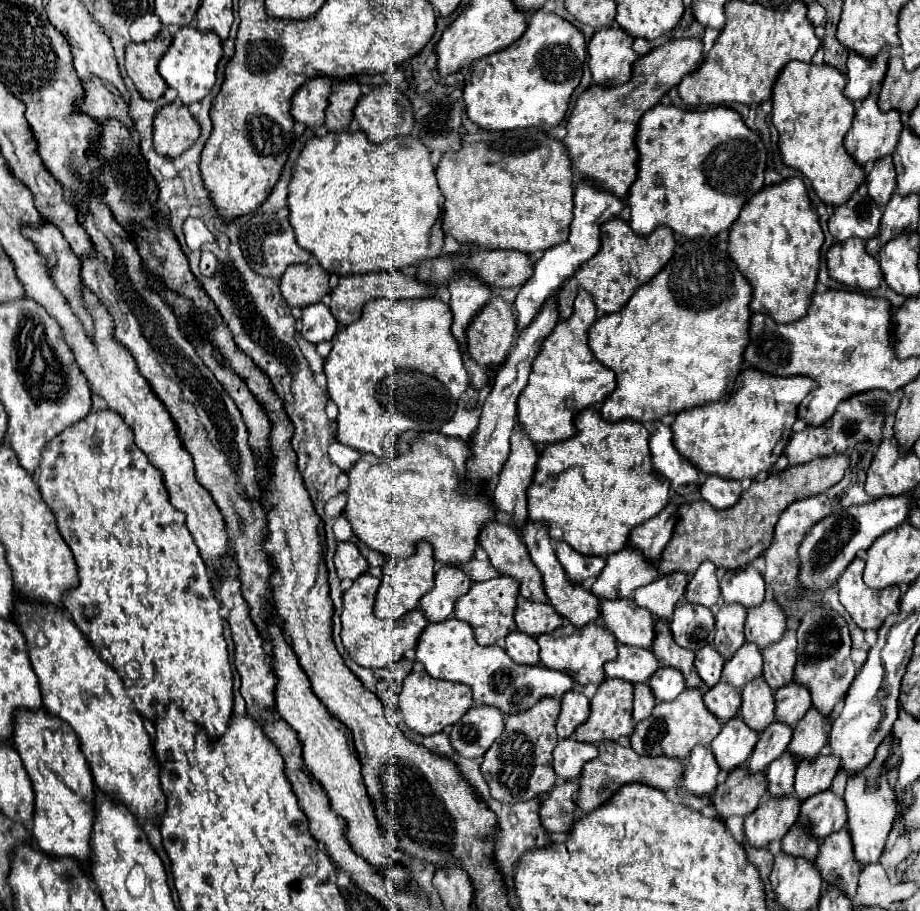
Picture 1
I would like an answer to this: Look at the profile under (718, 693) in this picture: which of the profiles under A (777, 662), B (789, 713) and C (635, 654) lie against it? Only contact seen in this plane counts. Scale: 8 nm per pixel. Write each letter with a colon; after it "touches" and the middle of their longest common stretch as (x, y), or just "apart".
A: apart
B: apart
C: apart

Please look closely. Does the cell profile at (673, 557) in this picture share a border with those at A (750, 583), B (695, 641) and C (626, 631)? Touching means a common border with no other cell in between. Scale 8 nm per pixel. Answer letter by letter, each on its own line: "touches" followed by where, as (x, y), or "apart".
A: touches (738, 569)
B: touches (696, 603)
C: apart

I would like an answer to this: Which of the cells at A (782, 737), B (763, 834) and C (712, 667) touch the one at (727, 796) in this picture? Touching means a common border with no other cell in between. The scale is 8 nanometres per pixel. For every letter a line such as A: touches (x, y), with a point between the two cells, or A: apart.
A: touches (752, 774)
B: touches (757, 807)
C: apart

